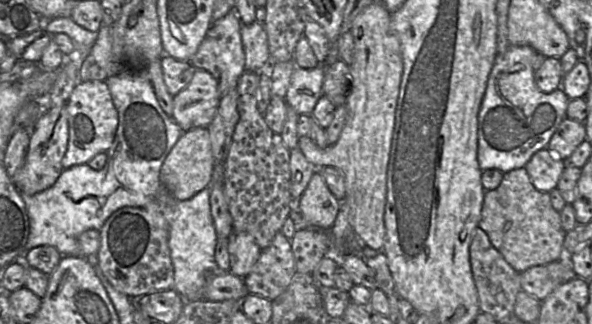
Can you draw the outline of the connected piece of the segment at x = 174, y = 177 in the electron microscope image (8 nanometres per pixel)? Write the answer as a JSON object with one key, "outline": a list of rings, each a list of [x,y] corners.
{"outline":[[[208,127],[183,132],[165,158],[159,172],[161,184],[177,200],[188,200],[212,183],[215,161],[212,155]]]}

